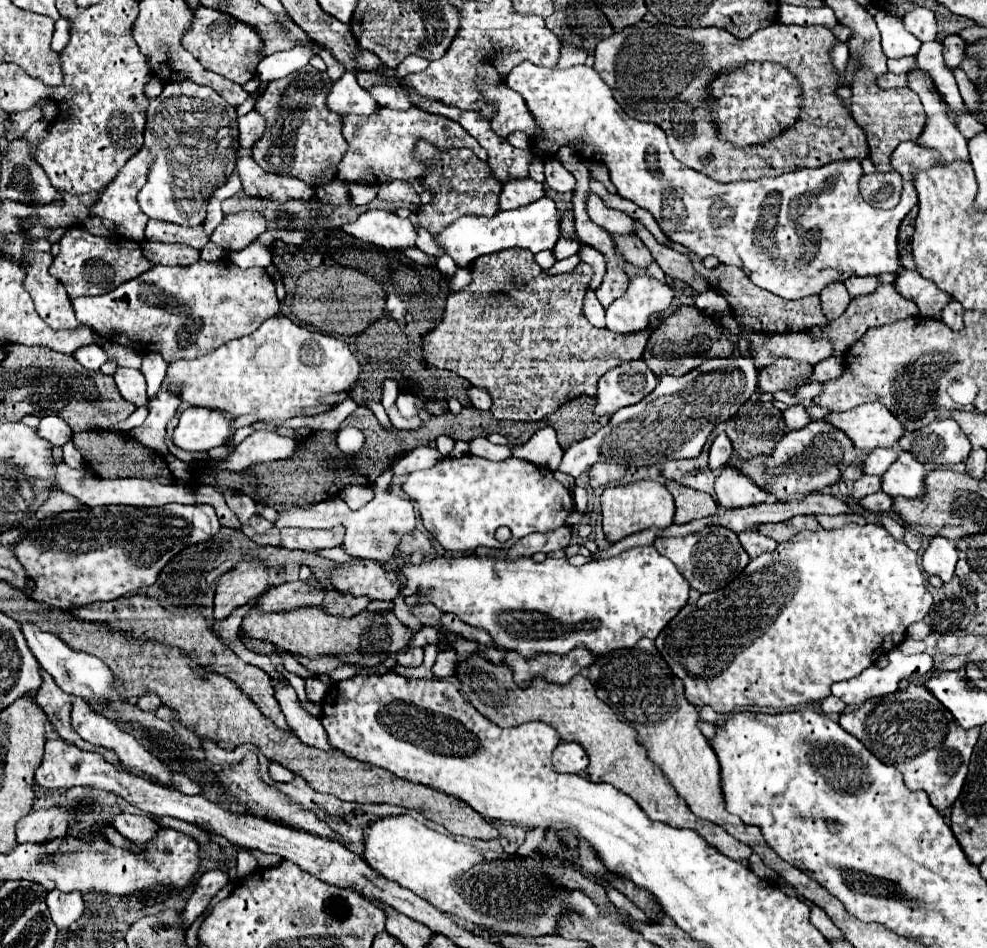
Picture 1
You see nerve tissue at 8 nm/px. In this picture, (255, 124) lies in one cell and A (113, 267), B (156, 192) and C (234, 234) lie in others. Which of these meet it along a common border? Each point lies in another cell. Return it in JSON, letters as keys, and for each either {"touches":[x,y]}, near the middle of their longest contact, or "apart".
{"A":"apart","B":{"touches":[237,131]},"C":"apart"}

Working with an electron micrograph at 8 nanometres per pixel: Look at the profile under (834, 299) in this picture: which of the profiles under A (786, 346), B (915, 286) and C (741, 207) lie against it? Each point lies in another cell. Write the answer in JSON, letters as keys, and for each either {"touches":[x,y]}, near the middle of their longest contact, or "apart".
{"A":"apart","B":"apart","C":{"touches":[828,284]}}

